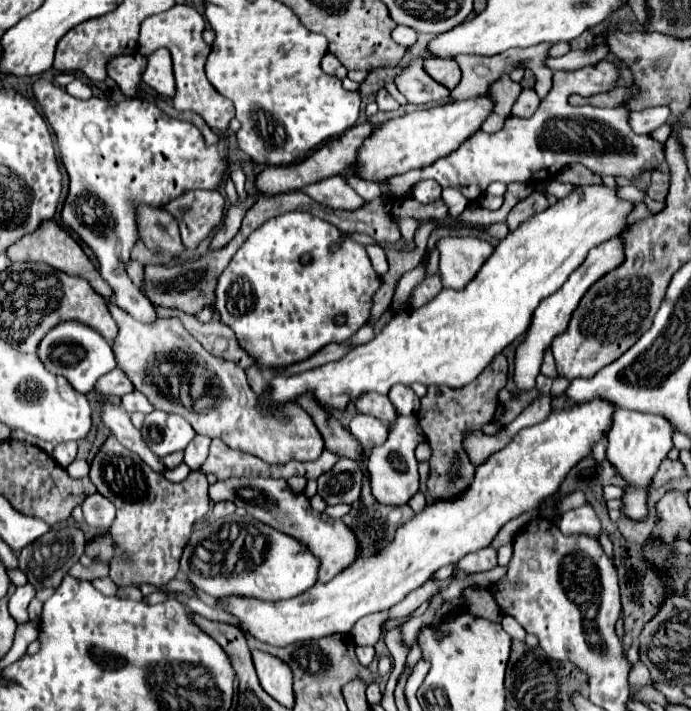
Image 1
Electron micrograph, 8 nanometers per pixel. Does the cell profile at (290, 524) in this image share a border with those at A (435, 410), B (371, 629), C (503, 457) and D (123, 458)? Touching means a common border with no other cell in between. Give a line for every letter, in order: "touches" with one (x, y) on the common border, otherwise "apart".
A: apart
B: apart
C: touches (337, 573)
D: touches (208, 494)

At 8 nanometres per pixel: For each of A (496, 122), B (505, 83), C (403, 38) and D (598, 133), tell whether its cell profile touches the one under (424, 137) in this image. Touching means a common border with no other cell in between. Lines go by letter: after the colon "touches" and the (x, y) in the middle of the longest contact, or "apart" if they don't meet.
A: touches (485, 120)
B: touches (492, 102)
C: apart
D: touches (434, 160)

